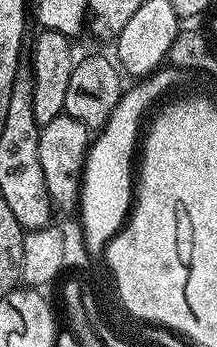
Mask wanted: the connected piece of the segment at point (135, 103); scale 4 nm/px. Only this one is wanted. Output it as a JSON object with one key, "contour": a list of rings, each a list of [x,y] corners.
{"contour":[[[163,65],[152,74],[140,78],[133,87],[122,92],[120,101],[111,113],[105,125],[89,146],[82,171],[82,187],[79,196],[81,207],[81,232],[86,236],[85,253],[104,254],[108,241],[124,226],[132,208],[135,195],[135,152],[141,133],[138,123],[147,107],[171,87],[179,85],[189,77],[186,70],[172,65]]]}

